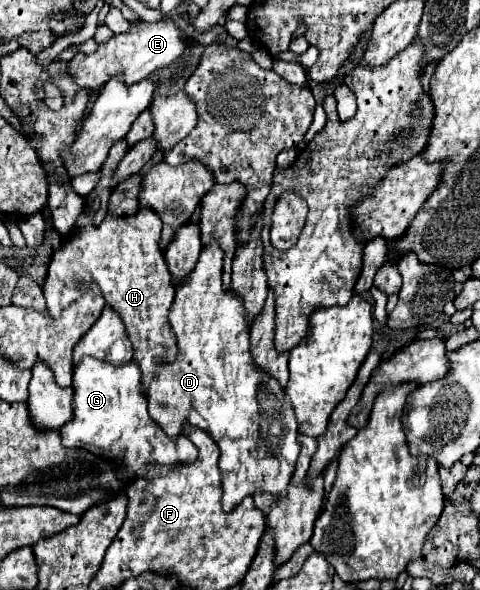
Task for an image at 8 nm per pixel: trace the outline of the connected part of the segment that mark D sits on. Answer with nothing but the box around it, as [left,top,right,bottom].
[148,240,300,510]

